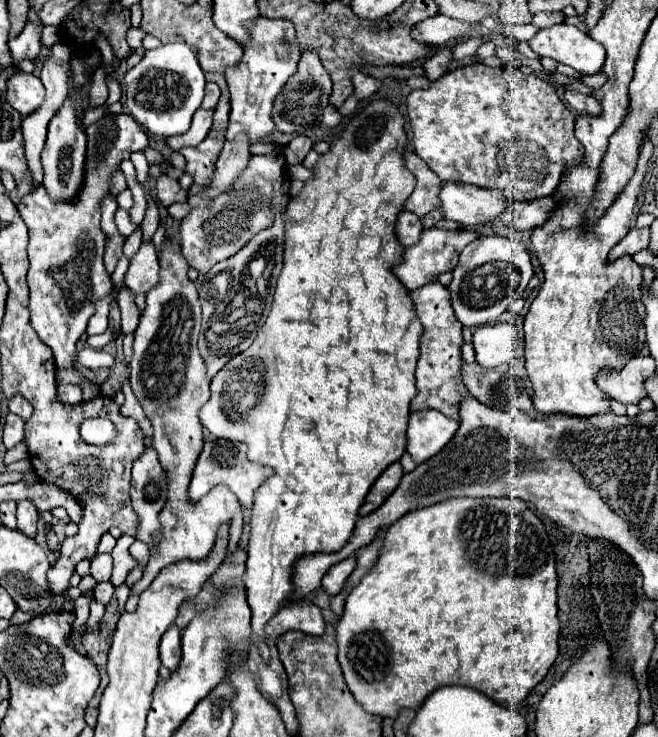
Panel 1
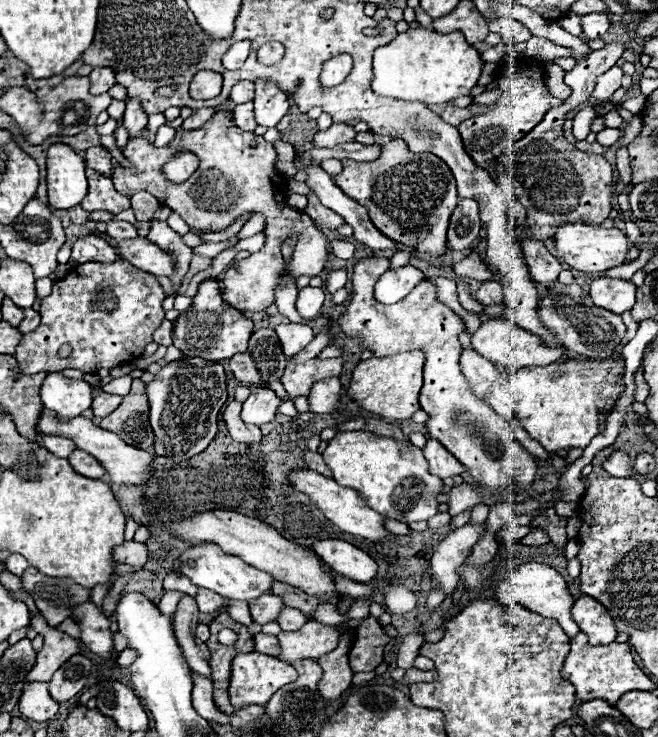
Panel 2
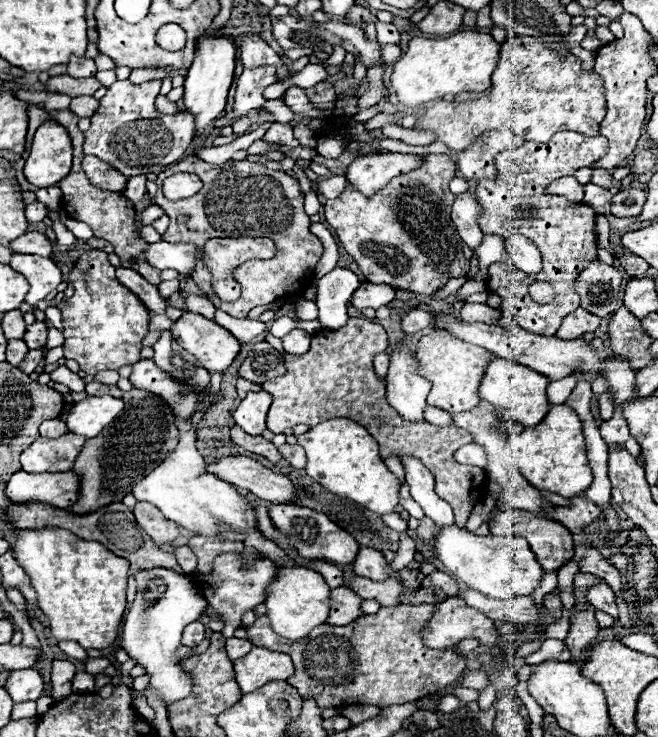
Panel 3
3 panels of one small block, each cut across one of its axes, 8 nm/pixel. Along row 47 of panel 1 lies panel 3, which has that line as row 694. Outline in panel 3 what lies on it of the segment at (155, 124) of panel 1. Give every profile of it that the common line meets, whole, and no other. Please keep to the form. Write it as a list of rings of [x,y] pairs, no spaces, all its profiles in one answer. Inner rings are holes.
[[[170,568],[140,570],[136,574],[136,600],[122,628],[122,648],[130,654],[130,658],[136,658],[136,662],[146,668],[146,674],[150,674],[150,686],[158,690],[164,702],[182,700],[192,690],[192,680],[186,672],[182,672],[174,652],[180,646],[184,626],[198,620],[208,606],[194,580],[196,578],[192,574],[184,576]]]

